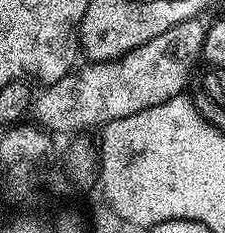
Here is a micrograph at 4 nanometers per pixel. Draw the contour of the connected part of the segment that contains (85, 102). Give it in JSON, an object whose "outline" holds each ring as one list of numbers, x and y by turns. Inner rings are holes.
{"outline":[[197,16,174,24,162,36,154,36,146,44,134,48,112,62,92,62,62,76,54,84,43,87,33,99,30,116,33,123,53,135,76,134,91,126,103,128,107,122,122,120,146,108,162,106,166,100,181,97,192,69,202,58,208,22]]}

